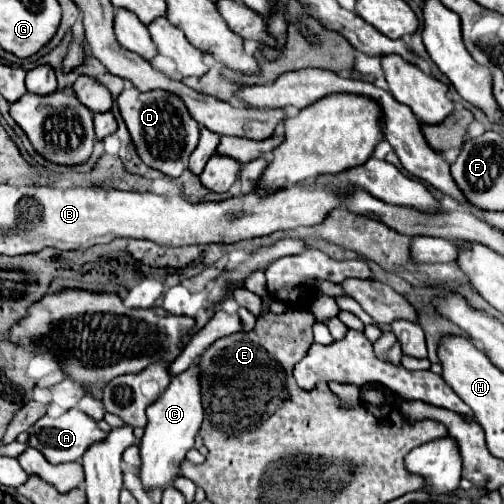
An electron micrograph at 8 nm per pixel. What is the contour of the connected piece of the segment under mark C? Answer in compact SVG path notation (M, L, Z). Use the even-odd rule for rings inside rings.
M193 364L189 370L173 376L165 394L161 394L161 398L147 408L145 434L139 442L141 466L137 470L139 480L147 492L153 488L165 488L179 476L181 462L185 460L187 450L193 448L201 420L203 420L203 406L199 394L199 370Z

